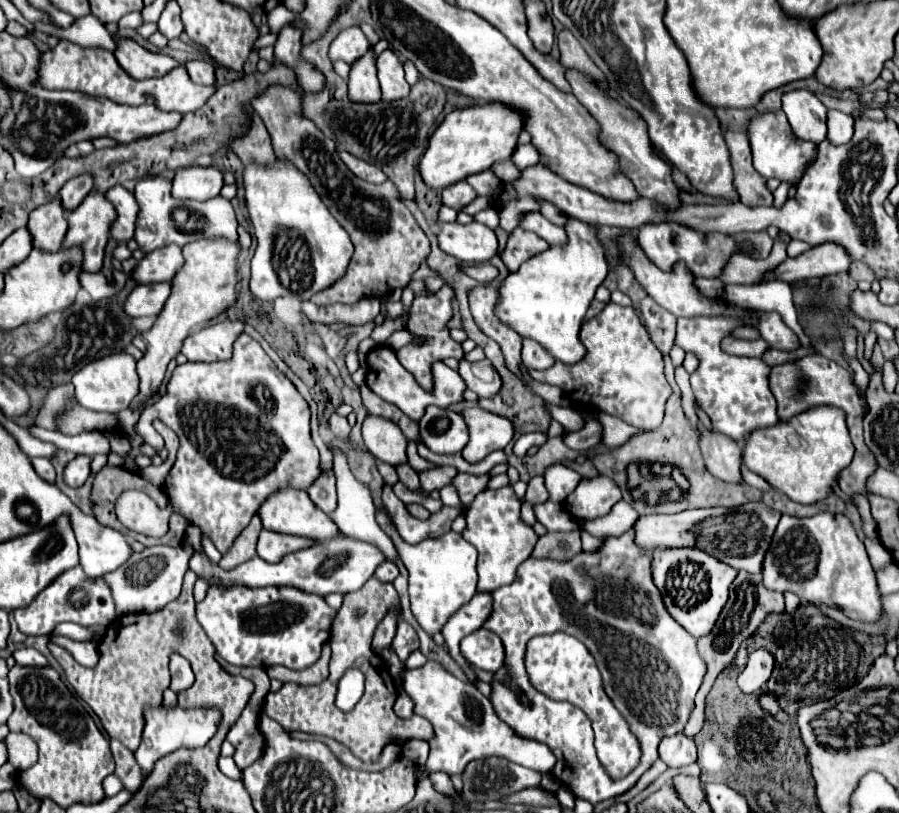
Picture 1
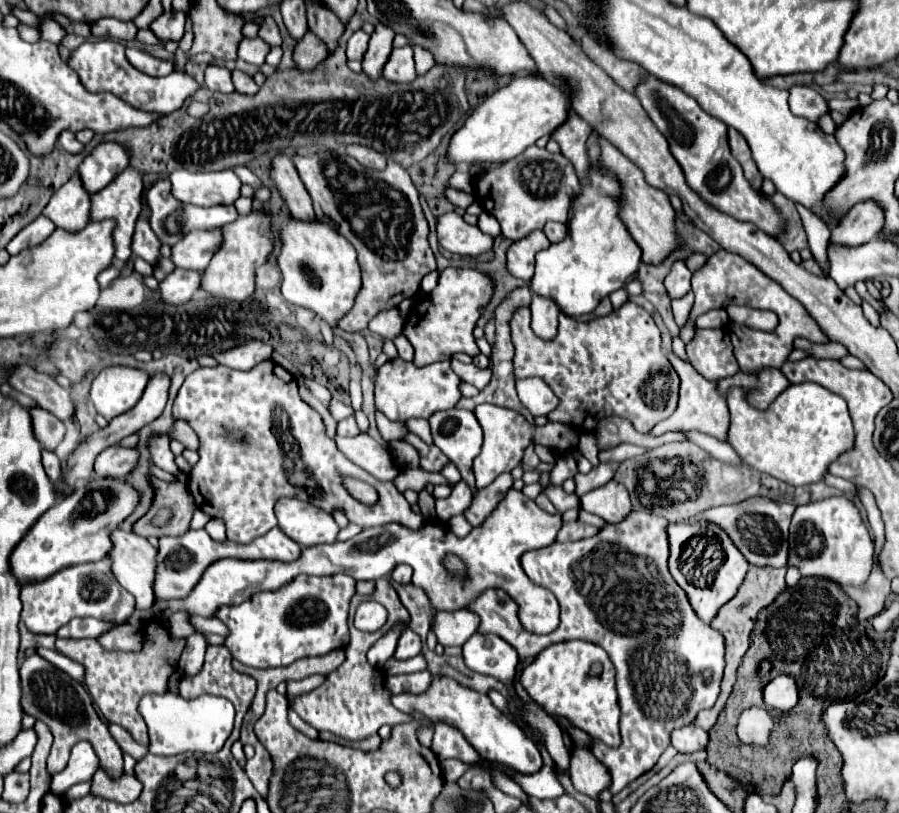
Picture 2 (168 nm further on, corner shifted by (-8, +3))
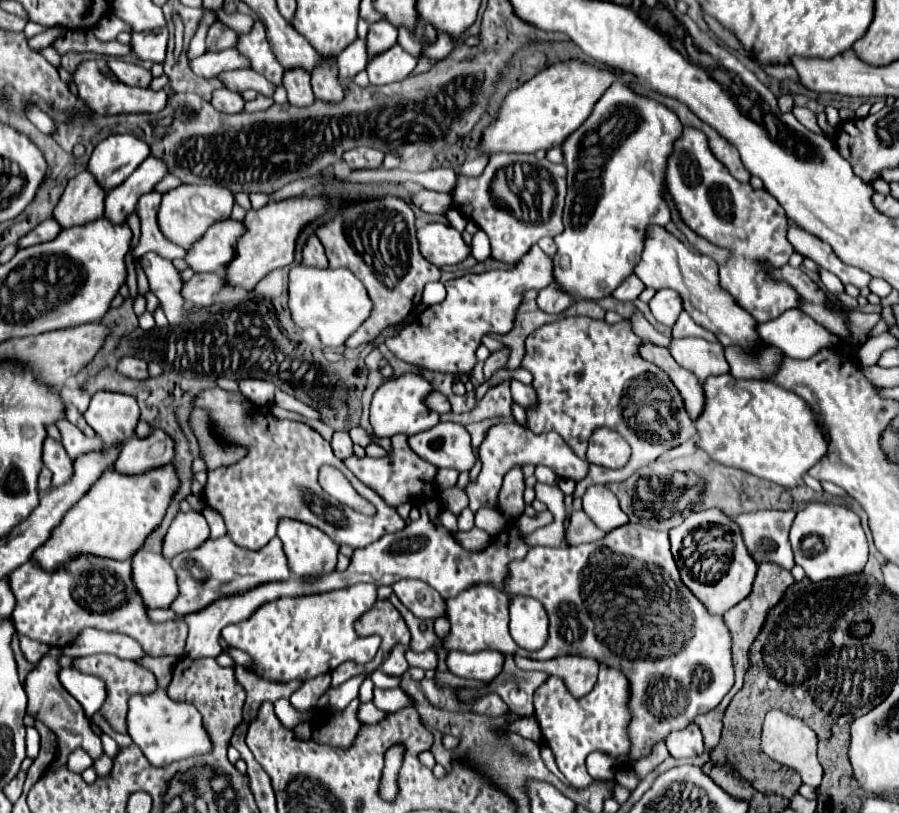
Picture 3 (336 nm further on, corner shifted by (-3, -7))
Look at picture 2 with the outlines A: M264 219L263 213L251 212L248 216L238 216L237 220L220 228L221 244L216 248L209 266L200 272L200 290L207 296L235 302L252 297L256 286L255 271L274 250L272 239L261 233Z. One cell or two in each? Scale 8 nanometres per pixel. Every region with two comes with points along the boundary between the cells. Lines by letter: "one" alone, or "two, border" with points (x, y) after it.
A: one

